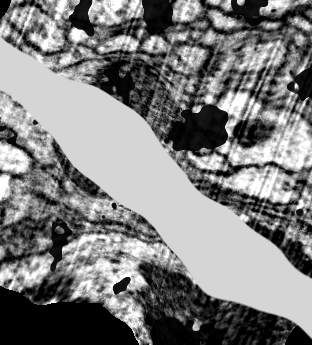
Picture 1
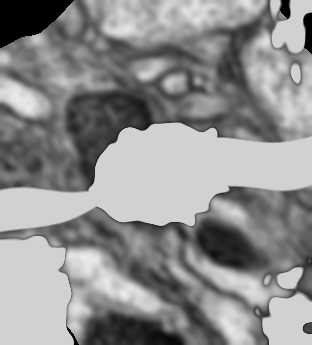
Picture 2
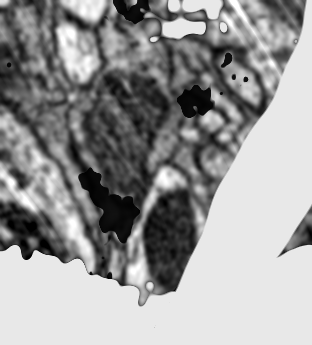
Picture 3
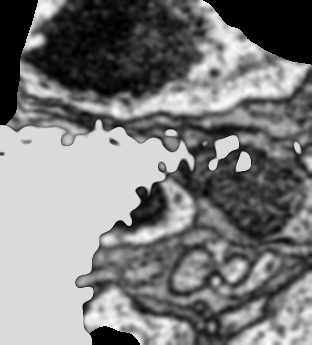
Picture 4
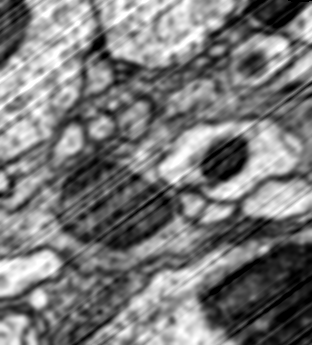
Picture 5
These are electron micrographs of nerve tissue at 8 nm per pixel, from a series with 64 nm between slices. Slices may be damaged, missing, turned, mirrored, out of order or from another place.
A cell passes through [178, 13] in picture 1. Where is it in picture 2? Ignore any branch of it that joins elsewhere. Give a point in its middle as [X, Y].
[211, 50]

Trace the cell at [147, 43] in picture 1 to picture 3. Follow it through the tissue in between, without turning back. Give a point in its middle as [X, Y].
[211, 121]

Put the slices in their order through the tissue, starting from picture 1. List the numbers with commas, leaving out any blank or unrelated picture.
1, 5, 2, 4, 3

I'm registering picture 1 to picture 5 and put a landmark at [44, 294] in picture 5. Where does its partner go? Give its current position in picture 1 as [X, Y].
[7, 184]

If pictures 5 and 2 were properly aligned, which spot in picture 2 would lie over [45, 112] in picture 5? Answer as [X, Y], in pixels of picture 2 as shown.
[155, 31]

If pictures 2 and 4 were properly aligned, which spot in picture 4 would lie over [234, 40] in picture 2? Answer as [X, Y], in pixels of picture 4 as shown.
[212, 337]

